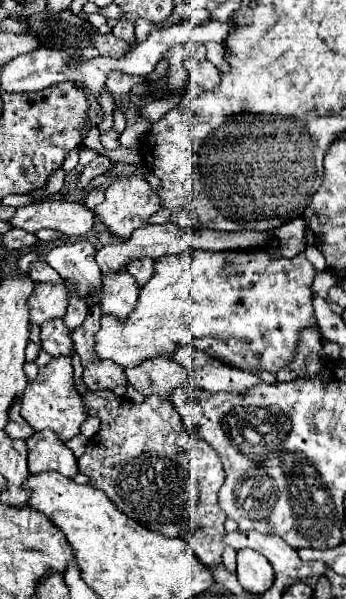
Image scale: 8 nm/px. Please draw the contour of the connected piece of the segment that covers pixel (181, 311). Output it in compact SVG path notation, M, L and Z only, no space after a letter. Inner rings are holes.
M269 247L267 251L237 251L231 253L231 257L227 257L227 251L201 251L201 249L189 249L183 251L181 255L165 255L161 259L155 261L155 275L151 277L151 281L141 289L139 295L139 303L135 307L135 311L129 315L129 319L125 323L119 323L113 315L103 315L101 317L101 329L97 333L97 345L95 345L95 353L99 359L111 359L115 363L119 363L121 367L137 367L137 363L143 363L145 359L155 359L157 355L161 355L163 359L173 359L173 351L177 347L183 345L193 345L199 351L227 363L233 365L237 369L243 371L271 371L277 373L283 367L289 367L293 363L295 357L295 349L301 345L301 331L305 329L315 329L315 315L313 315L313 305L311 305L311 283L313 277L317 275L317 269L307 261L305 255L297 255L293 259L285 259L281 255L277 255L277 251L273 251L273 247Z

